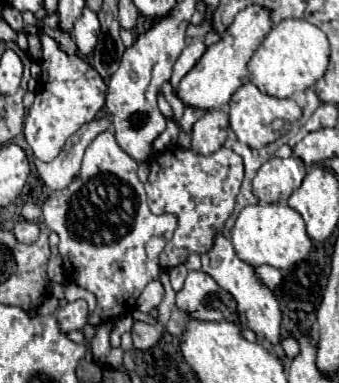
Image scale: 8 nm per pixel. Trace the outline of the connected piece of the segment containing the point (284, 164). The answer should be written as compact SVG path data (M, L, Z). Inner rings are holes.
M271 157L253 179L253 193L261 203L279 203L301 185L305 165L299 157Z

